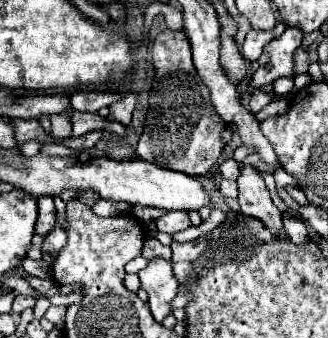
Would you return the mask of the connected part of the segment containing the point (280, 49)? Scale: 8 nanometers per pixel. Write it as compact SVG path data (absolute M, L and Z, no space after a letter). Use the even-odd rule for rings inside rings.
M287 27L279 39L271 41L259 57L259 69L253 73L249 87L259 89L261 85L273 83L279 77L293 77L293 53L301 45L301 41L303 31L297 27Z

